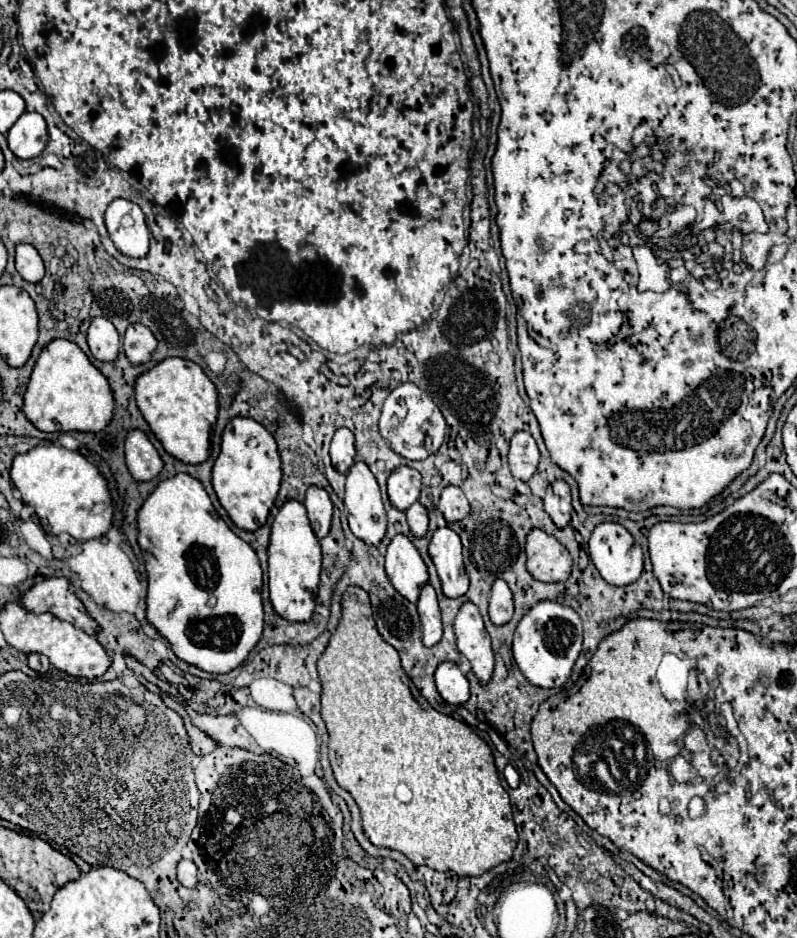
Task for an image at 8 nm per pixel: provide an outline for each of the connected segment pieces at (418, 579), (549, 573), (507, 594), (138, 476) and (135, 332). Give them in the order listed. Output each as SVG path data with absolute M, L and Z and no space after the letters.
M398 534L386 552L386 574L392 586L410 602L416 602L422 586L428 582L428 570L414 544Z
M532 530L526 538L528 572L540 582L564 582L570 578L572 558L568 550L544 530Z
M496 580L492 586L490 594L490 608L488 608L490 620L496 626L506 624L512 614L514 614L514 602L512 602L512 592L504 580Z
M132 430L132 434L128 434L126 464L132 478L144 482L154 480L164 470L164 462L158 450L142 430Z
M130 324L124 334L124 352L132 364L146 364L156 350L156 336L144 324Z

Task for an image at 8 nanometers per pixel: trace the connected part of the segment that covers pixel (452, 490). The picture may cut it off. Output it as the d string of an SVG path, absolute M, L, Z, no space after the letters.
M448 486L448 488L442 490L438 506L444 512L446 522L460 522L470 514L468 500L464 500L462 490L456 488L456 486Z

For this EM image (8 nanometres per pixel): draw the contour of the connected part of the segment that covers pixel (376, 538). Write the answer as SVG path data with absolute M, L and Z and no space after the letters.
M356 462L346 474L344 504L354 536L376 546L386 534L386 512L378 482L364 462Z

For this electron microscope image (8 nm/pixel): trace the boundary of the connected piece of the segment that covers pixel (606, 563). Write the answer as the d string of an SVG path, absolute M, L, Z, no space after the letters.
M602 522L592 530L592 536L588 540L590 546L590 560L594 562L596 570L600 572L600 576L614 586L626 586L632 584L640 578L642 574L642 566L644 566L644 556L642 556L642 548L640 544L632 538L632 534L616 522Z

